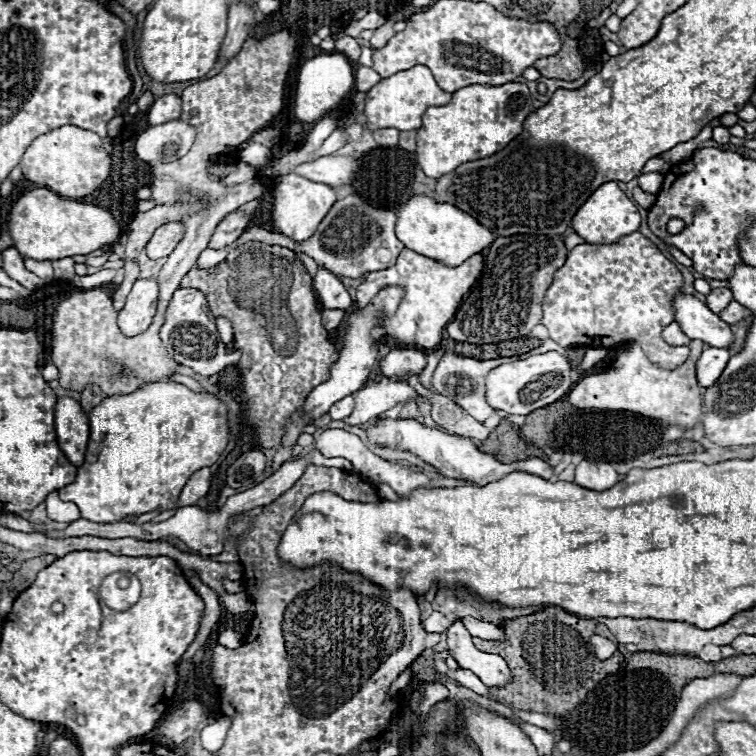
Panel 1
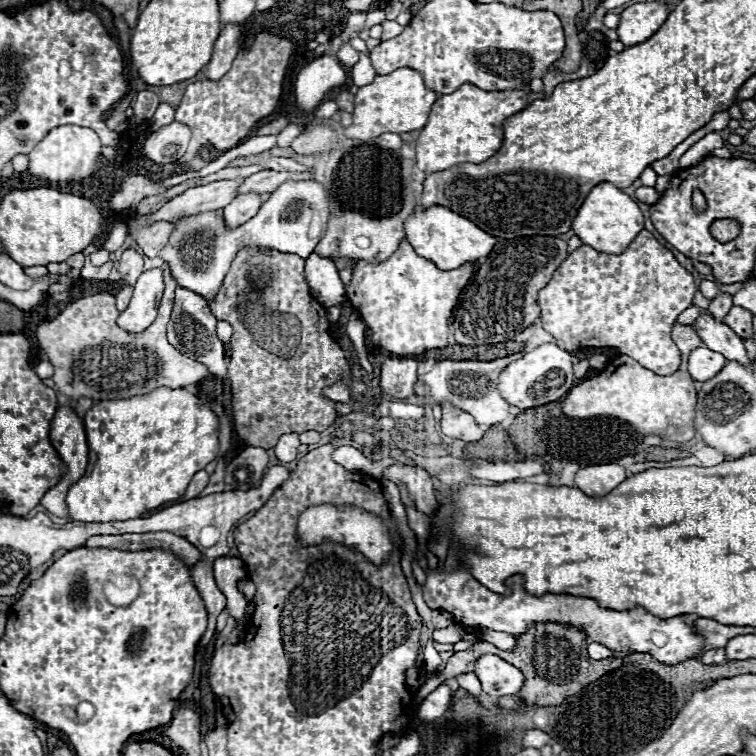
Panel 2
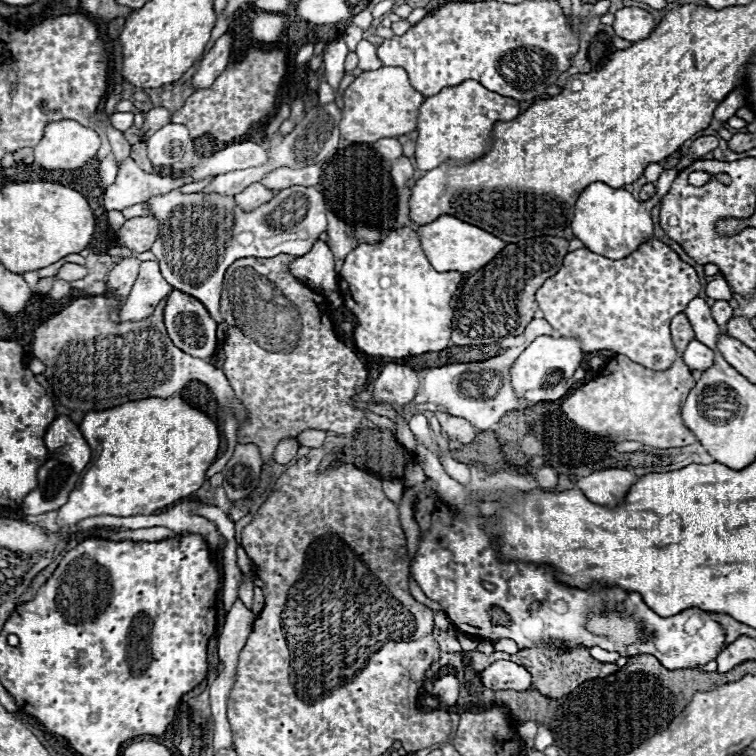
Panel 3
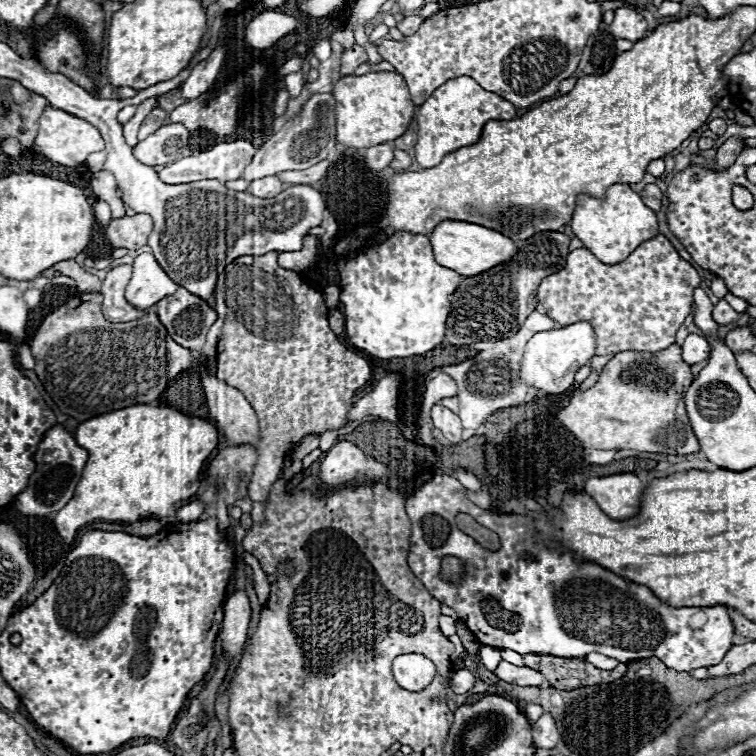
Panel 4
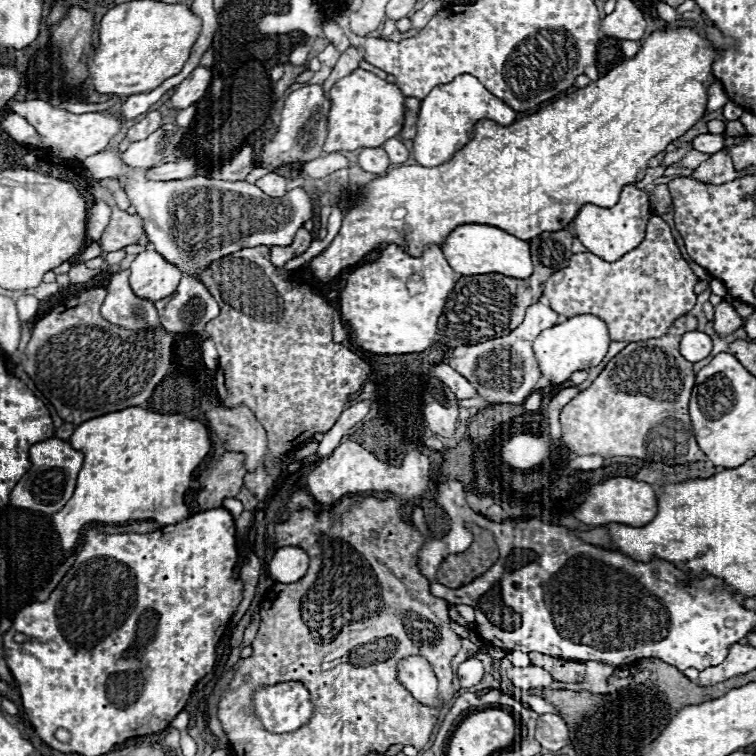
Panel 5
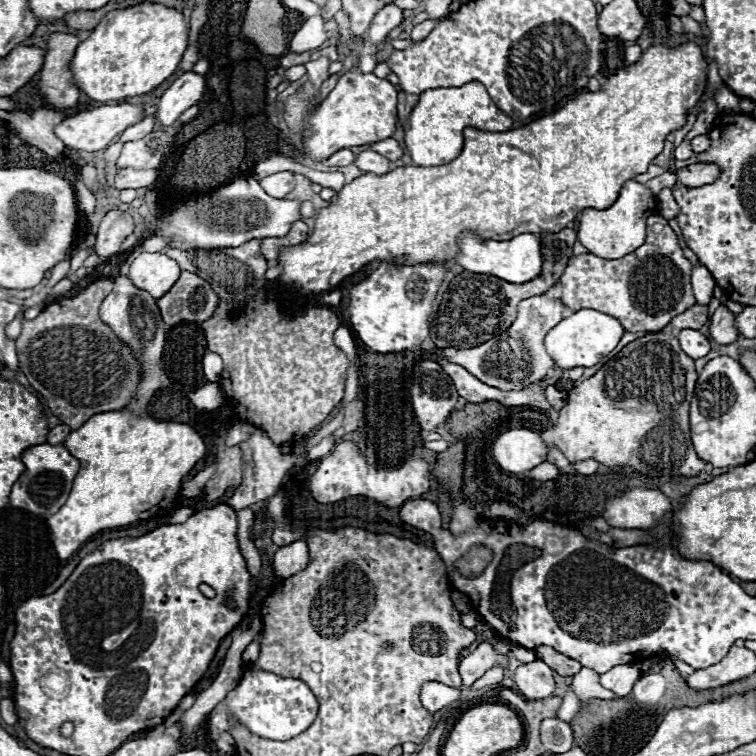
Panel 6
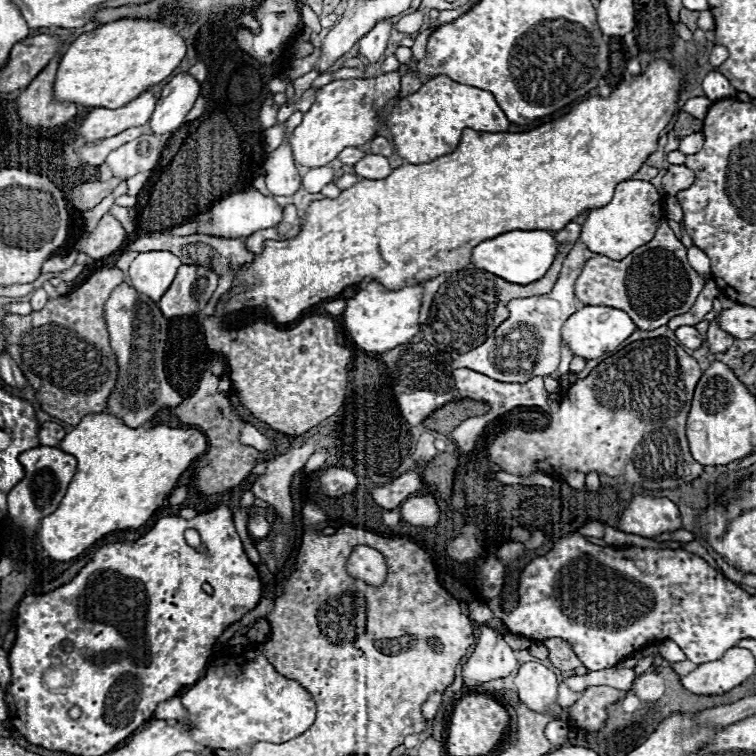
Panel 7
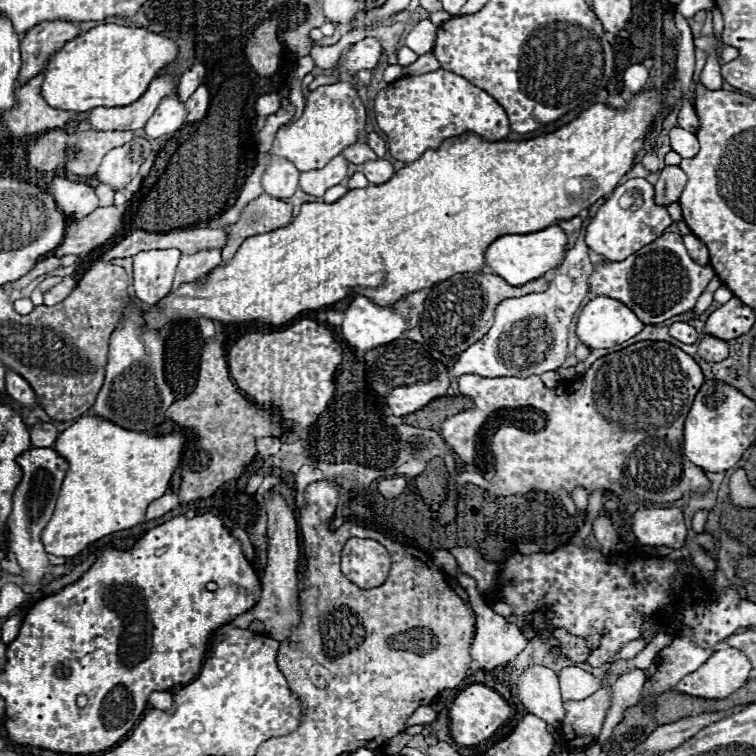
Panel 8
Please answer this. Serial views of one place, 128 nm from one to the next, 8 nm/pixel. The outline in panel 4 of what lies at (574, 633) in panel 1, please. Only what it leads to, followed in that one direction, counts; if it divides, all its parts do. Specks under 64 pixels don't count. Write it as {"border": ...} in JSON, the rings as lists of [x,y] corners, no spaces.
{"border":[[[526,654],[526,666],[542,672],[552,688],[558,690],[574,690],[586,684],[604,684],[610,680],[618,680],[626,674],[628,664],[618,664],[614,670],[598,670],[590,662],[582,658],[556,658],[548,654]]]}

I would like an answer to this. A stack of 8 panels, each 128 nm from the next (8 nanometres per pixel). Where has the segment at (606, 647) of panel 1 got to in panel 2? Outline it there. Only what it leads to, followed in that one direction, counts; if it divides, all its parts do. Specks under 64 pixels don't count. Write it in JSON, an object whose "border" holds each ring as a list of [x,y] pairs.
{"border":[[[590,642],[588,654],[590,654],[590,658],[594,658],[594,660],[604,660],[604,658],[614,656],[612,650],[608,650],[606,646],[602,646],[602,644],[598,644],[598,642]]]}

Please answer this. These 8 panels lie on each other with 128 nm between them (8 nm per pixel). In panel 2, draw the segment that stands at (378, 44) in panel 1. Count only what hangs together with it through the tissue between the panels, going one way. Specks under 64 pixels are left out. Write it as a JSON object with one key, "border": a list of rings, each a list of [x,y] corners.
{"border":[[[386,20],[382,22],[382,28],[384,28],[384,34],[382,34],[382,40],[390,40],[394,36],[400,36],[404,26],[400,26],[396,20]]]}

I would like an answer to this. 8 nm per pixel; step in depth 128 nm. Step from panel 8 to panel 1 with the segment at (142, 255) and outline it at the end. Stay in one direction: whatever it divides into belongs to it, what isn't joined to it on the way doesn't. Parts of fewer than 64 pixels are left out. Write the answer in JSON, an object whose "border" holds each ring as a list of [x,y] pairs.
{"border":[[[138,278],[128,294],[126,306],[118,314],[118,326],[126,336],[142,334],[154,314],[158,304],[158,282],[154,278]]]}

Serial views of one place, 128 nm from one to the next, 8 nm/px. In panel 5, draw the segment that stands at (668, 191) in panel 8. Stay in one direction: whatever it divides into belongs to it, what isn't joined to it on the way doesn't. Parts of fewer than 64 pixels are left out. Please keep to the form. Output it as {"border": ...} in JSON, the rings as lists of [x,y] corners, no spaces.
{"border":[[[720,150],[716,154],[712,154],[706,162],[702,162],[698,168],[694,168],[694,172],[690,174],[690,178],[704,182],[704,184],[724,184],[728,180],[734,180],[738,174],[732,166],[732,160],[728,156],[726,150]]]}

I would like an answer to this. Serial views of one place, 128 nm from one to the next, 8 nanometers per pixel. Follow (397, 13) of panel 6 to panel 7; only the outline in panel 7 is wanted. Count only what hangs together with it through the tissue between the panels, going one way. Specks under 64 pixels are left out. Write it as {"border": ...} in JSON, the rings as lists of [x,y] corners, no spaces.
{"border":[[[390,20],[378,22],[366,36],[362,36],[362,40],[358,40],[358,54],[368,64],[378,62],[384,56],[390,32],[392,32],[392,22]]]}

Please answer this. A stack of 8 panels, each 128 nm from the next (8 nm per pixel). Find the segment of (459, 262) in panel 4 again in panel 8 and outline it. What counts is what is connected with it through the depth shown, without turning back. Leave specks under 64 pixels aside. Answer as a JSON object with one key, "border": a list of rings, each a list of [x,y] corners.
{"border":[[[558,224],[548,226],[534,234],[504,234],[498,240],[494,240],[486,250],[486,264],[494,268],[494,272],[502,276],[508,284],[522,286],[526,282],[542,278],[552,268],[560,266],[562,260],[566,258],[566,244],[568,236]]]}

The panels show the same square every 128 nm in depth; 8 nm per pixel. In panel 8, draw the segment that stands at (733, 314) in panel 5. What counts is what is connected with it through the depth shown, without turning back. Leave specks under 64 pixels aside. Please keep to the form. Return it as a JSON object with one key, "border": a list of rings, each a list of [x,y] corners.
{"border":[[[706,336],[700,346],[698,346],[698,354],[706,360],[706,362],[718,362],[724,360],[728,356],[728,344],[724,340]]]}

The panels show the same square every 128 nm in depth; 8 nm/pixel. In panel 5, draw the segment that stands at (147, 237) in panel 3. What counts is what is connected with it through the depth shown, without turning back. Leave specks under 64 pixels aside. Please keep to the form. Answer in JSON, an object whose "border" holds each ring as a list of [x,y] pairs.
{"border":[[[114,208],[112,210],[112,220],[102,232],[102,238],[98,240],[104,252],[114,252],[122,250],[130,244],[136,244],[144,232],[144,222],[136,214],[128,214],[124,210]]]}

